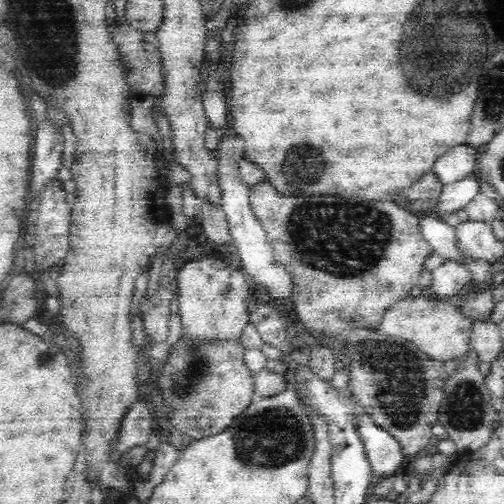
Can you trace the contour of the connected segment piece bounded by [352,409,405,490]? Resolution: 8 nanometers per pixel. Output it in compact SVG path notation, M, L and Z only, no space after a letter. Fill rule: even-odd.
M357 409L352 416L352 423L356 435L362 441L364 455L370 465L370 490L372 490L382 479L392 476L405 459L402 458L398 442L388 434L388 431L378 428L369 415Z

